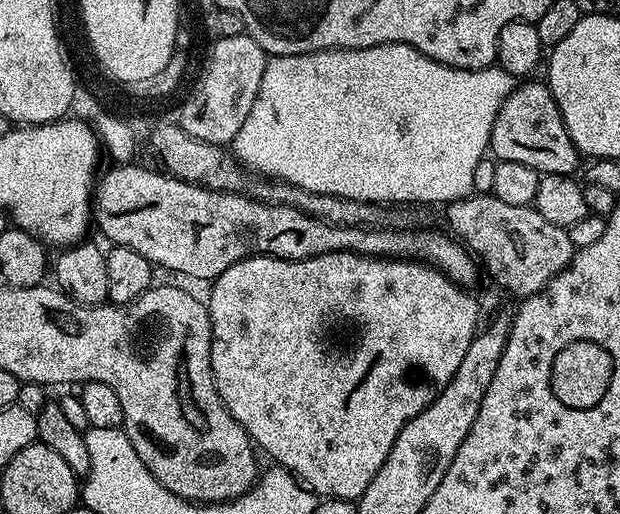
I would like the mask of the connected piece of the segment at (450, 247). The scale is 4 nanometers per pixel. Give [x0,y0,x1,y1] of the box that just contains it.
[94,163,478,286]

